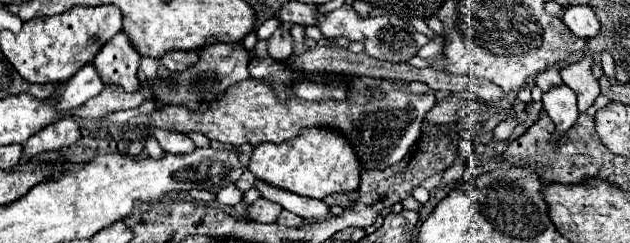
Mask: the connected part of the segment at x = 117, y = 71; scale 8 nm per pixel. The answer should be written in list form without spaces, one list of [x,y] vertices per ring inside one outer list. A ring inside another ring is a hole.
[[[117,33],[93,59],[95,69],[105,85],[119,85],[123,91],[135,93],[139,89],[137,69],[141,55],[133,49],[123,33]]]

